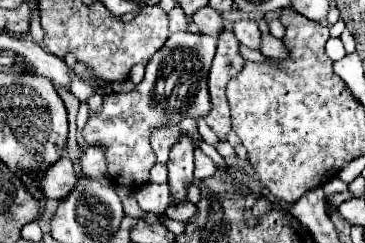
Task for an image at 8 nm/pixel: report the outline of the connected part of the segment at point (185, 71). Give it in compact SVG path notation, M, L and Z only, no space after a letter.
M176 32L170 34L166 44L150 58L146 64L146 74L140 84L128 94L106 94L104 104L100 112L90 112L88 122L82 130L86 146L100 146L104 150L106 162L108 162L108 174L114 184L124 184L130 188L140 188L142 184L148 182L148 172L156 164L154 150L150 146L150 134L156 128L162 128L168 124L168 116L190 116L194 120L208 116L212 110L210 94L208 94L208 70L216 54L216 38L204 36L204 34L190 34L190 32Z

